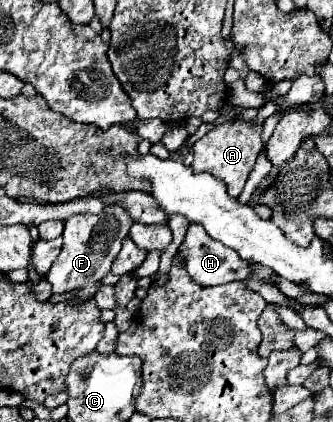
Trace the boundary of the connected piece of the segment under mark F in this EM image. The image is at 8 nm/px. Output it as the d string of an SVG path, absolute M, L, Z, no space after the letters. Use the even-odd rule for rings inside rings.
M105 204L101 216L95 216L95 214L71 216L65 222L61 254L57 256L57 262L47 272L47 282L53 286L53 294L67 292L71 288L81 288L73 300L75 302L89 300L89 296L97 292L99 280L109 272L117 252L121 250L123 238L129 234L131 224L133 220L131 216L127 216L127 210L123 210L121 206L111 206L111 204Z

